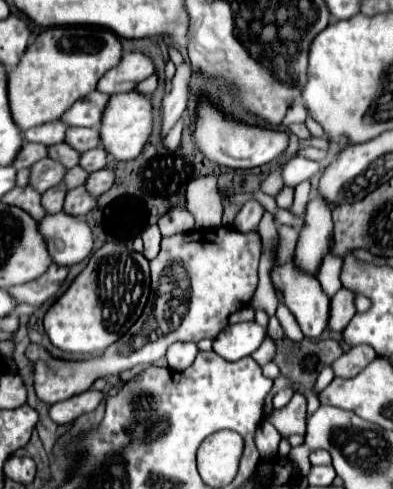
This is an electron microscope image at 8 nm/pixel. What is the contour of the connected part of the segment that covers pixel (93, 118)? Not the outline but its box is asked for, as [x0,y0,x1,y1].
[62,92,110,128]

